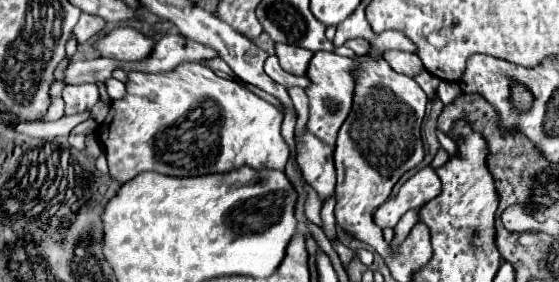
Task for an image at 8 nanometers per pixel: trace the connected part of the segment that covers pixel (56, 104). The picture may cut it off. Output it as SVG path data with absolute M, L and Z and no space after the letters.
M50 98L50 105L42 121L55 121L62 118L62 116L64 116L64 102L62 98Z

